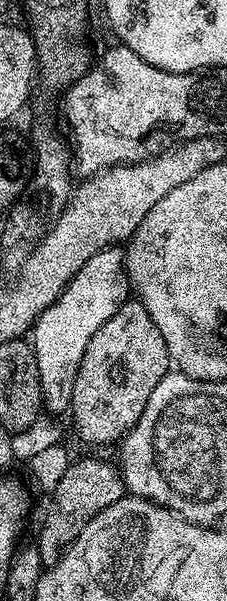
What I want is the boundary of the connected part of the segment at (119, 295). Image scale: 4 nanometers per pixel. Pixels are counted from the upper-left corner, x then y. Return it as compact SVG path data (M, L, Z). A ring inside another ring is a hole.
M113 246L98 250L98 254L94 254L94 258L90 258L90 262L86 262L86 266L74 274L60 297L40 312L30 329L30 345L37 360L45 409L52 404L56 404L56 414L64 414L71 409L74 378L90 338L98 334L100 327L129 296L126 252L123 247Z

